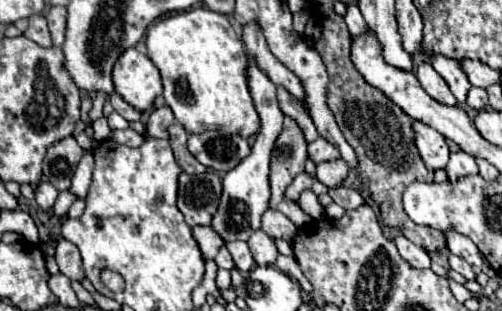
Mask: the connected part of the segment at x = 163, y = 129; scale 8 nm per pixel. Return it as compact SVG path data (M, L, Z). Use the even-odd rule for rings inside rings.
M167 105L155 109L147 121L147 135L149 137L159 137L159 139L169 139L169 125L173 123L173 113Z

